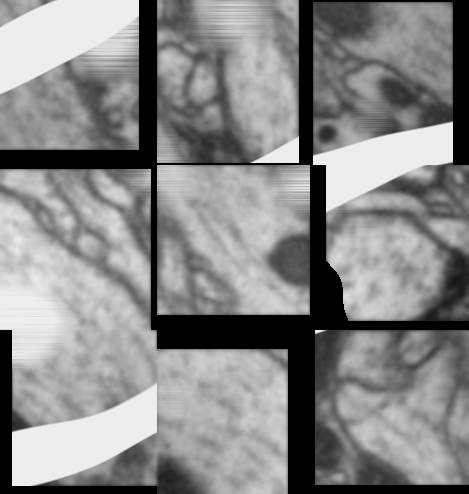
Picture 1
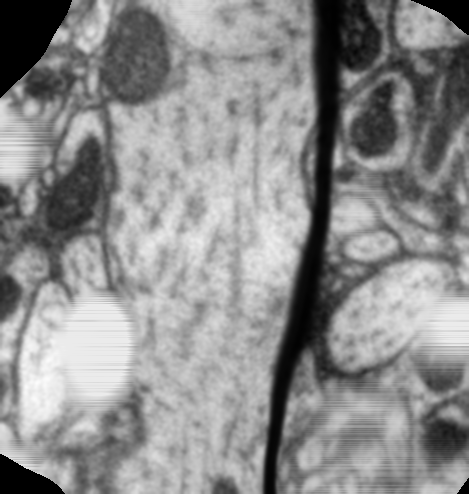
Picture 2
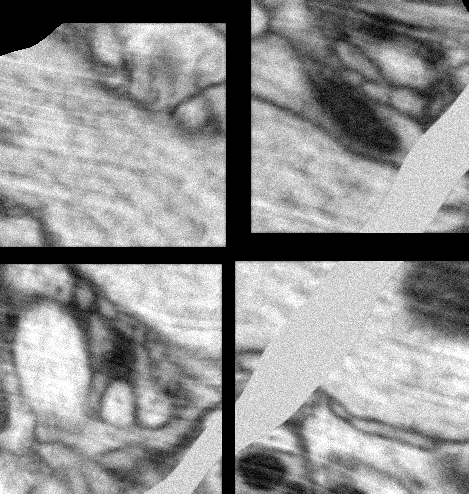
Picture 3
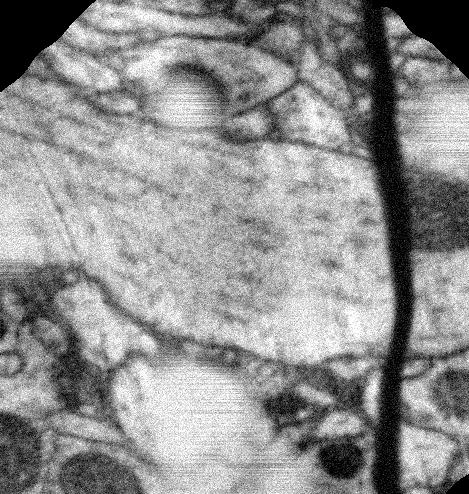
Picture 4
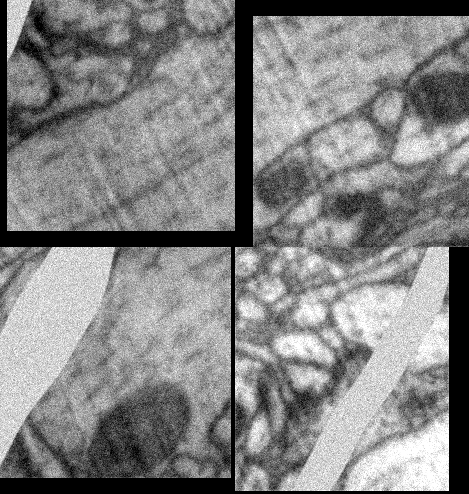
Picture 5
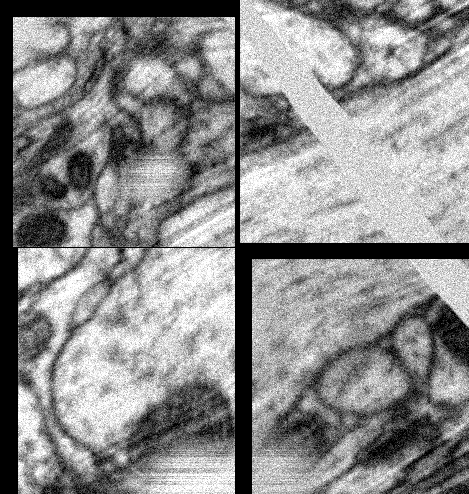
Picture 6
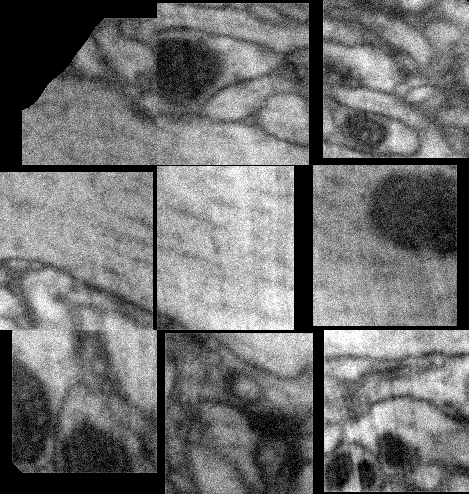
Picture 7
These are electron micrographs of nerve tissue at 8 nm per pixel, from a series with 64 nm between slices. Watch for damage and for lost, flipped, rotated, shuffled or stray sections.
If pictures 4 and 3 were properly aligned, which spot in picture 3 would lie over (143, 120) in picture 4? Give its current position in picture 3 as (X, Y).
(129, 95)

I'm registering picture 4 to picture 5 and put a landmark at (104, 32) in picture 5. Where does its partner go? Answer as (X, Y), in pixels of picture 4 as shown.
(48, 341)

